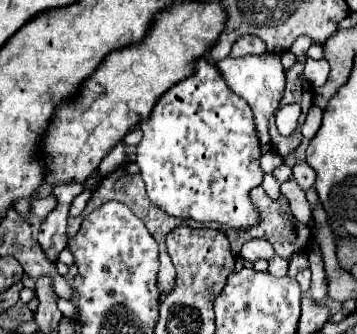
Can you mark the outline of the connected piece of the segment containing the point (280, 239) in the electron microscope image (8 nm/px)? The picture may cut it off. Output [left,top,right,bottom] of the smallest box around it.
[218,187,310,261]

